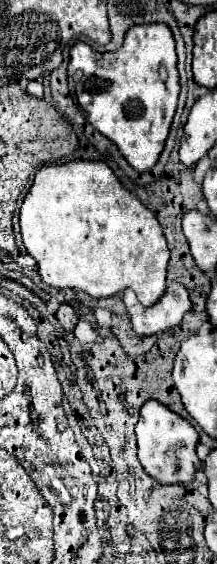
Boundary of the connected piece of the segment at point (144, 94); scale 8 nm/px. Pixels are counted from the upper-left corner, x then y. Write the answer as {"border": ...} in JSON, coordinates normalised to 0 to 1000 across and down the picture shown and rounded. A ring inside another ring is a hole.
{"border":[[[677,43],[677,46],[604,46],[576,60],[576,74],[558,85],[521,92],[438,92],[410,78],[355,74],[327,85],[318,110],[318,156],[346,163],[355,184],[382,195],[401,216],[456,230],[475,241],[512,245],[539,255],[548,270],[585,280],[585,287],[631,301],[668,305],[714,294],[733,273],[760,259],[760,245],[779,238],[779,223],[816,191],[825,170],[825,128],[816,128],[816,92],[806,71],[779,46],[751,43]]]}

